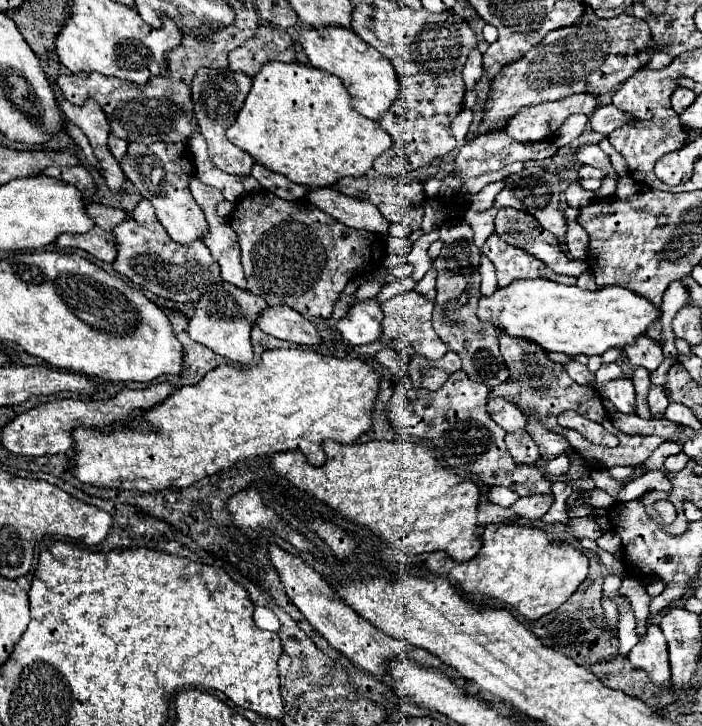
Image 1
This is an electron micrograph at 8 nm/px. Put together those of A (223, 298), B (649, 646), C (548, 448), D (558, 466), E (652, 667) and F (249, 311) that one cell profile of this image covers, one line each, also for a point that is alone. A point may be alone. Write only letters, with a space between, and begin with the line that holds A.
A F
B E
C
D

